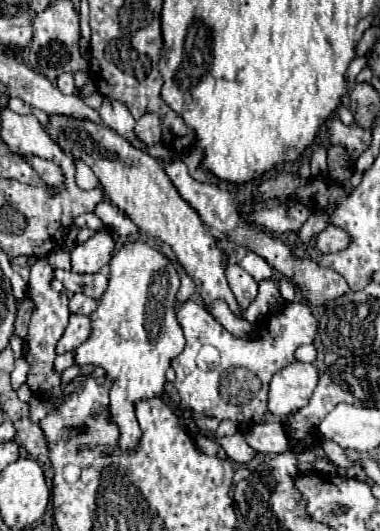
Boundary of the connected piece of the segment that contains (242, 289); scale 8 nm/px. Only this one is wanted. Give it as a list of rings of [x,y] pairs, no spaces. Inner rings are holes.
[[[236,263],[228,265],[226,277],[228,277],[228,285],[232,293],[236,295],[236,301],[240,303],[240,307],[248,307],[258,295],[258,283]]]

